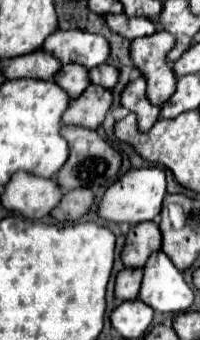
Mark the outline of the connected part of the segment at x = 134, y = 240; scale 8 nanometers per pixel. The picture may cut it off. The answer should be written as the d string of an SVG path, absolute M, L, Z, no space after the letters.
M139 223L127 233L121 253L125 267L143 267L151 253L161 249L161 231L157 223Z

